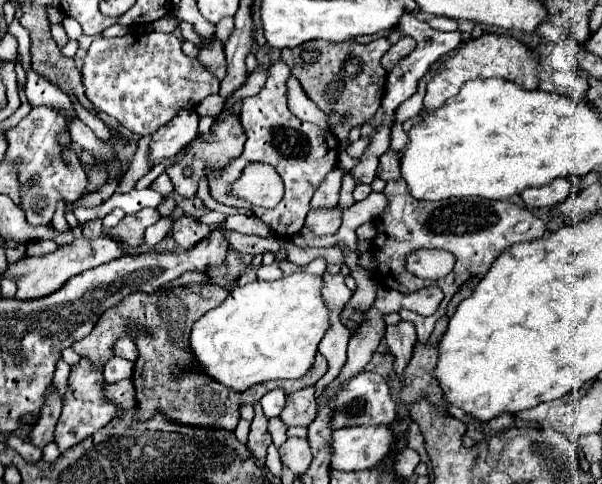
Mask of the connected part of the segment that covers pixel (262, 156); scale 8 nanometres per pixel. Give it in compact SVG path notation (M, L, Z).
M274 62L270 66L270 76L264 84L264 88L256 96L242 100L240 122L248 136L248 140L244 144L244 152L240 158L236 158L226 168L222 168L220 174L214 168L206 168L210 196L214 200L218 200L220 204L234 206L234 208L246 208L246 202L228 196L228 184L240 176L240 170L248 162L272 164L284 180L286 194L284 194L282 202L272 210L264 210L260 206L250 206L250 210L254 212L254 216L264 220L268 224L268 228L272 228L276 238L292 240L294 236L300 234L300 230L304 226L304 218L310 210L310 200L312 200L318 184L324 180L324 176L328 172L332 172L338 166L338 140L336 140L336 136L332 136L330 130L304 122L288 110L286 98L282 98L282 62Z

